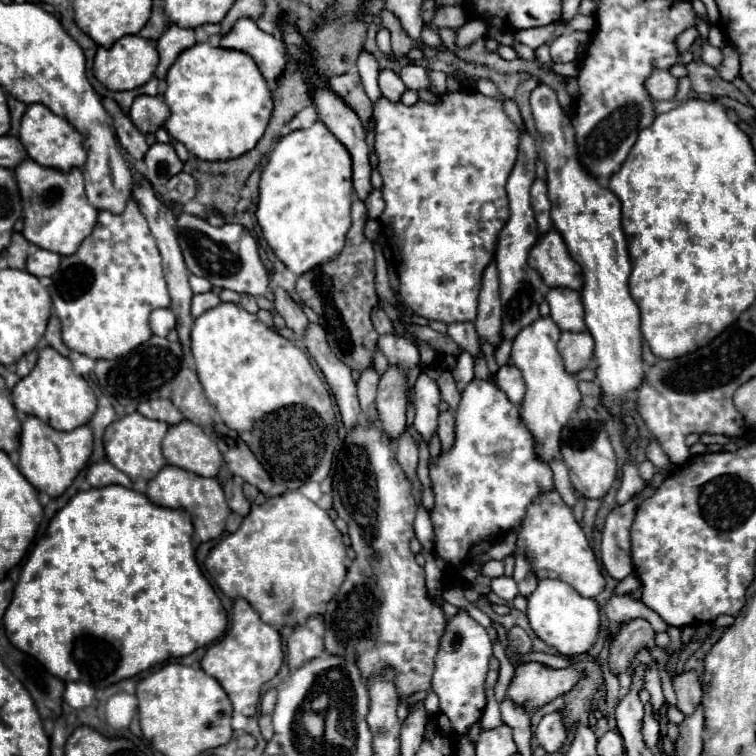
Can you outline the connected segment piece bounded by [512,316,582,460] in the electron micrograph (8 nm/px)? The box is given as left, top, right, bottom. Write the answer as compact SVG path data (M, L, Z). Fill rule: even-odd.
M548 316L524 328L512 344L512 362L516 368L520 368L522 378L526 382L526 396L520 404L520 420L532 434L536 444L536 456L542 460L554 460L560 456L560 432L564 424L570 422L572 414L580 408L582 400L576 378L566 372L564 362L556 350L558 336L560 328Z

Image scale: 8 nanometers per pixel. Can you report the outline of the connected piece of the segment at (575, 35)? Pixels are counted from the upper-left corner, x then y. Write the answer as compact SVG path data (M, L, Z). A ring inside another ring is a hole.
M570 32L570 34L564 34L564 36L556 38L550 44L552 62L572 62L576 58L578 46L586 44L588 40L590 40L588 32Z

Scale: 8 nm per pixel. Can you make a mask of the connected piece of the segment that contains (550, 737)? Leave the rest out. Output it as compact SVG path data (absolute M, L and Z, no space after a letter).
M554 712L554 714L548 714L540 720L538 728L536 728L536 738L538 742L544 746L544 750L550 754L550 752L558 752L560 746L564 744L566 740L566 728L562 724L562 718L560 718L560 712Z

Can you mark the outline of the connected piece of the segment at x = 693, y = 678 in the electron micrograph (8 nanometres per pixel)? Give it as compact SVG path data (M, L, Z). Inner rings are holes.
M684 672L674 678L674 690L678 696L678 710L684 716L692 716L692 712L702 704L702 686L698 682L696 672Z

